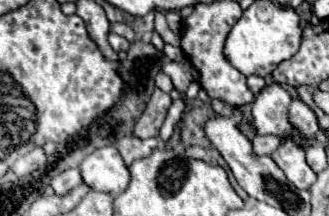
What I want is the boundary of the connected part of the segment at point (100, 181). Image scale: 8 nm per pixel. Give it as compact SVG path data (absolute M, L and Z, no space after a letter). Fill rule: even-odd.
M101 147L87 155L81 163L83 183L93 191L103 191L111 195L119 195L127 189L129 169L125 167L117 147Z

